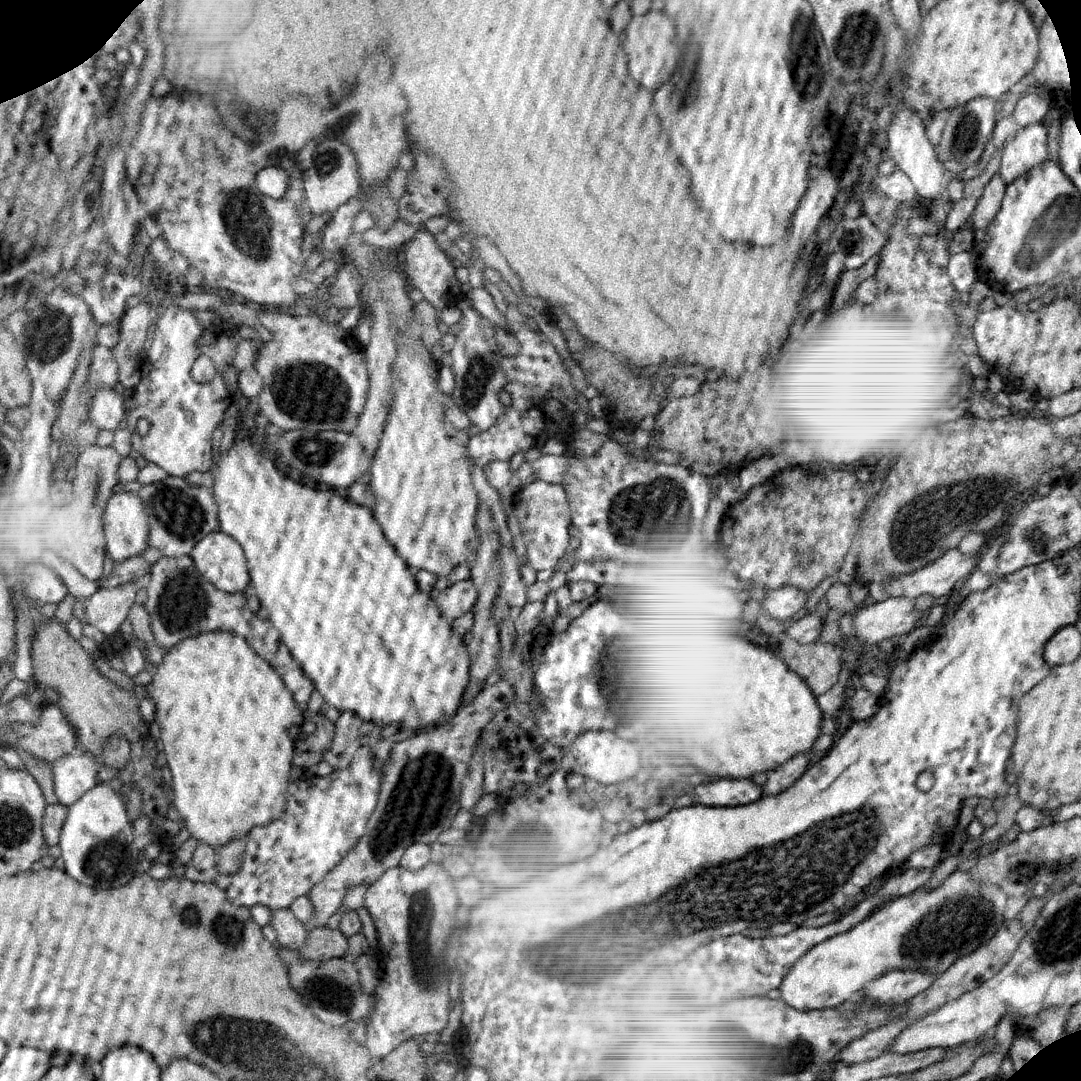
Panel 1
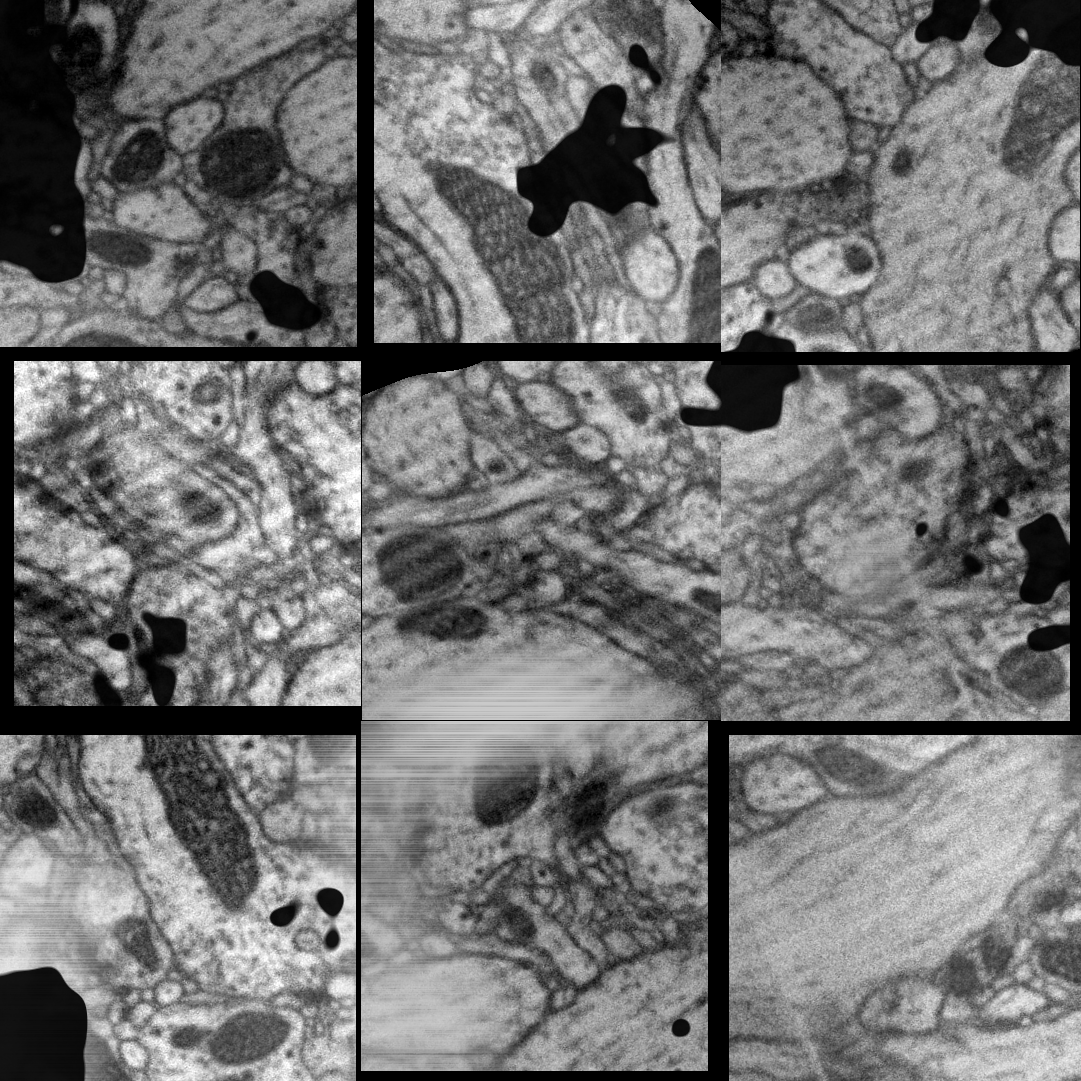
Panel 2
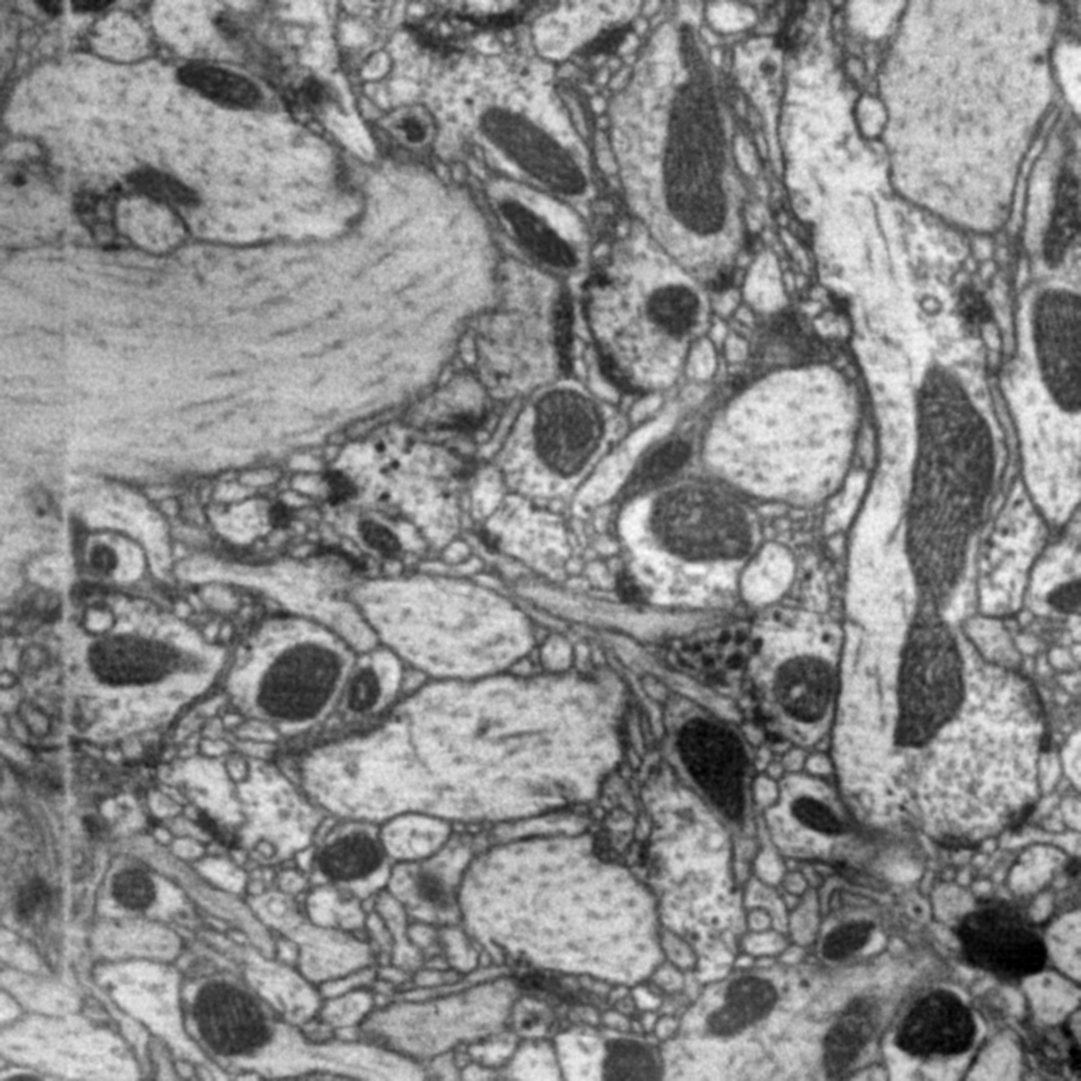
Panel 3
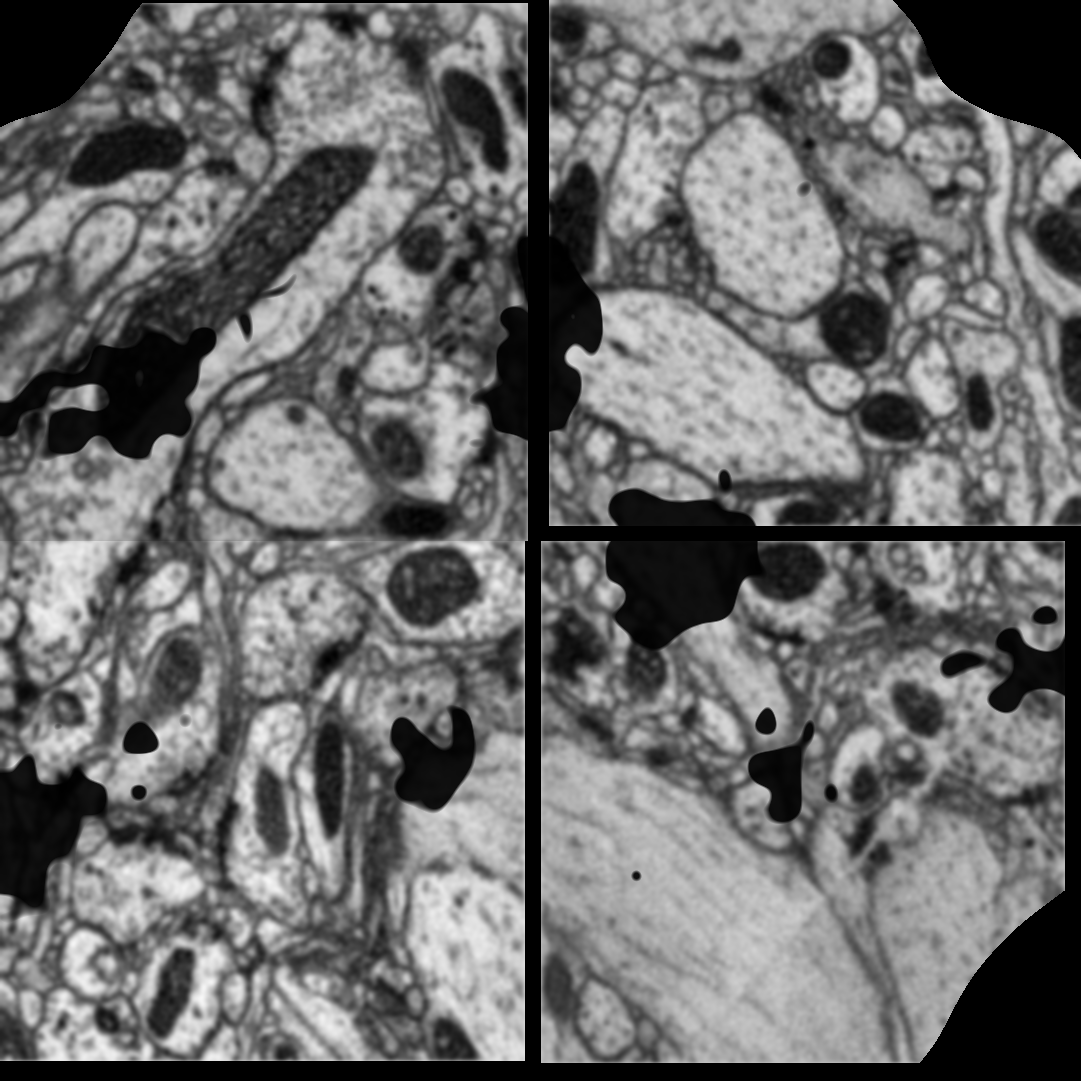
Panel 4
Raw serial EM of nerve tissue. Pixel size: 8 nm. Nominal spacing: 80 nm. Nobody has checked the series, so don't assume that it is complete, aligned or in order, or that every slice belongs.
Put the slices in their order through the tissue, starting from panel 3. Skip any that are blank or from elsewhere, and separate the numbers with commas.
3, 1, 4, 2

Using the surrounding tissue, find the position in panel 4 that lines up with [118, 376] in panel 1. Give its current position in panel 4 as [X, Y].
[1002, 519]

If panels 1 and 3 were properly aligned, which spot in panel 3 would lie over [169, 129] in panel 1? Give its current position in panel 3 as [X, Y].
[6, 688]

